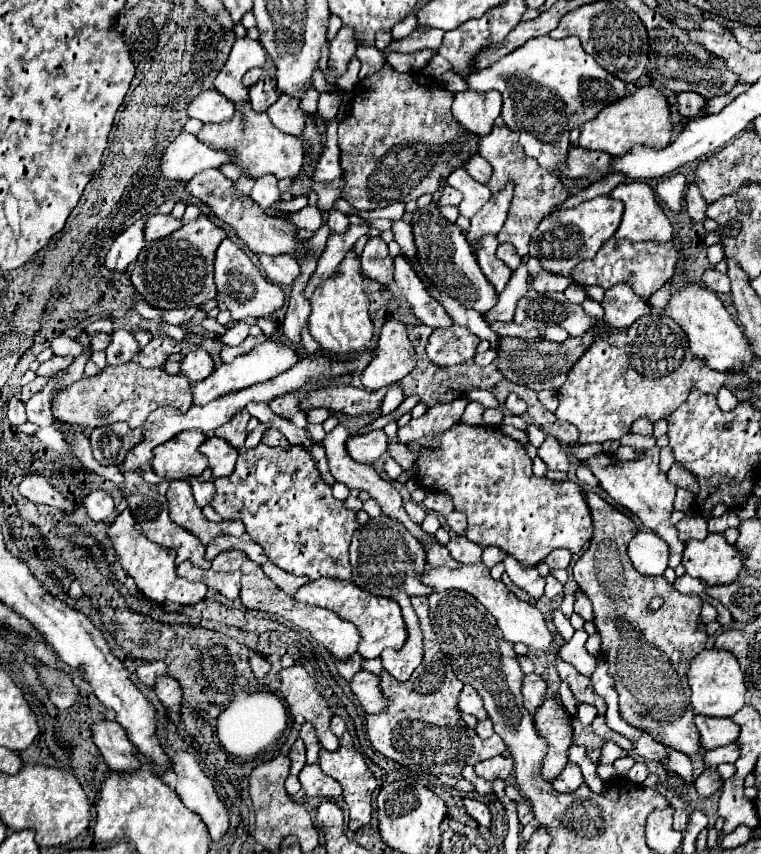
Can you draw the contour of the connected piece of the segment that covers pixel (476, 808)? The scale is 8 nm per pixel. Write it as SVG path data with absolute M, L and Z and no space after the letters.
M463 798L463 804L465 804L465 810L471 818L475 818L481 826L489 826L491 824L491 814L489 814L489 808L485 802L477 800L477 798Z

